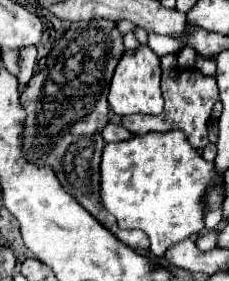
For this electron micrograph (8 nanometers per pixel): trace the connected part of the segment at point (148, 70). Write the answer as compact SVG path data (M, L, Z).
M139 46L137 50L127 50L117 64L109 86L109 106L117 116L129 114L151 114L157 116L163 112L163 96L159 88L161 66L159 56L149 46Z

